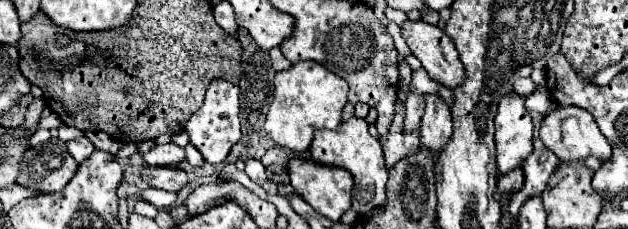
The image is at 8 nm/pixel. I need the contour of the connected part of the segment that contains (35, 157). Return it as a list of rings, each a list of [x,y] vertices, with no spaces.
[[[49,138],[47,142],[41,142],[33,146],[31,152],[27,152],[17,182],[25,188],[51,194],[65,188],[65,184],[69,184],[73,178],[73,172],[77,172],[77,160],[69,156],[65,142],[59,138]]]

